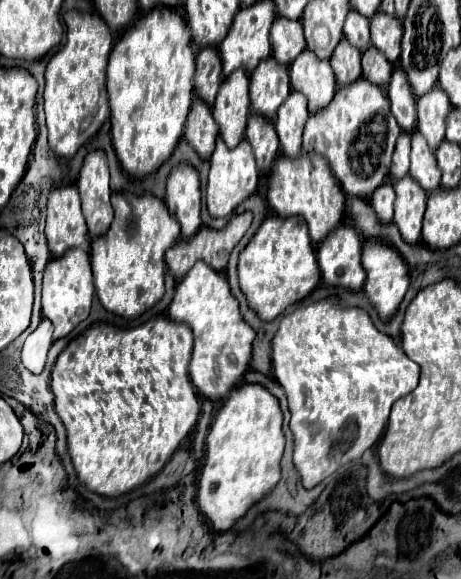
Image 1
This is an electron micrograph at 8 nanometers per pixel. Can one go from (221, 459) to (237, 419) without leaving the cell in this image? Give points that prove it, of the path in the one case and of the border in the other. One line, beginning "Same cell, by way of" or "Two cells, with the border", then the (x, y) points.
Same cell, by way of (230, 443), (233, 427)

